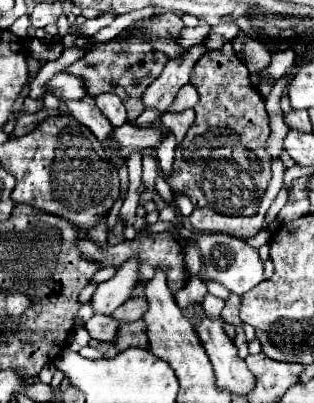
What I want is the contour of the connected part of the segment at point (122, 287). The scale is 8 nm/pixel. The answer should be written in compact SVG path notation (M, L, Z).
M131 259L119 269L119 273L115 273L115 277L105 283L99 283L91 297L93 311L99 315L113 315L113 311L131 297L131 291L137 285L137 273L139 263Z

